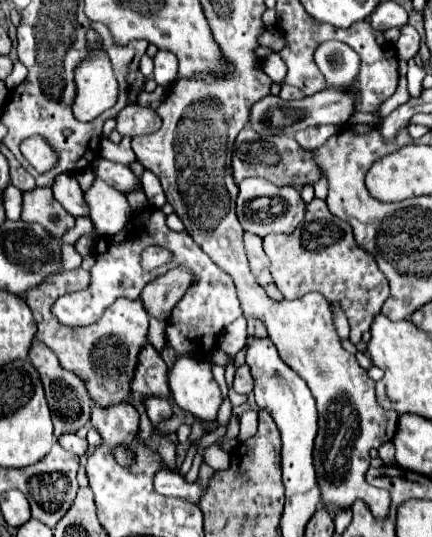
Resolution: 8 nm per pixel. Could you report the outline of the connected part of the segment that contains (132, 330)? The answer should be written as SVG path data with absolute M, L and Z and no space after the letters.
M76 268L56 274L38 288L32 288L24 294L24 300L30 304L30 310L38 324L36 340L44 342L58 356L64 370L70 370L84 380L88 396L98 408L108 408L112 404L132 404L130 382L134 378L138 354L148 336L148 312L142 300L118 298L96 324L84 328L62 328L62 324L56 324L56 318L50 312L50 306L56 302L56 298L86 288L88 280L90 272Z

